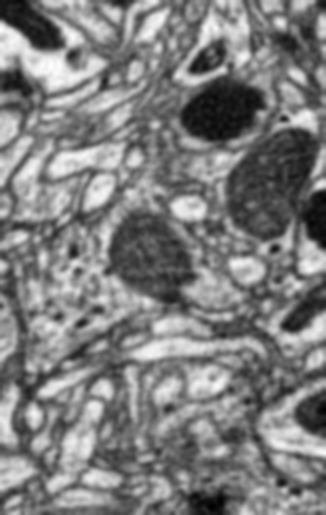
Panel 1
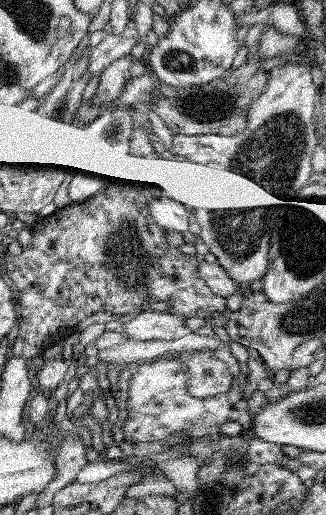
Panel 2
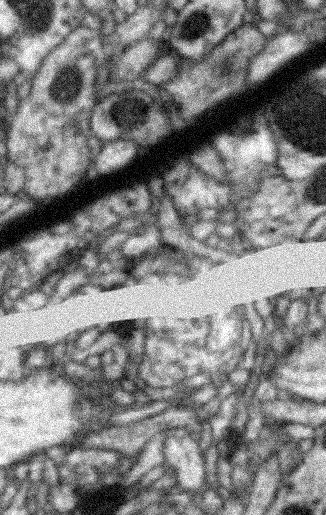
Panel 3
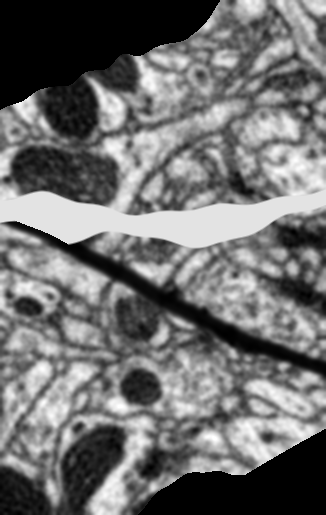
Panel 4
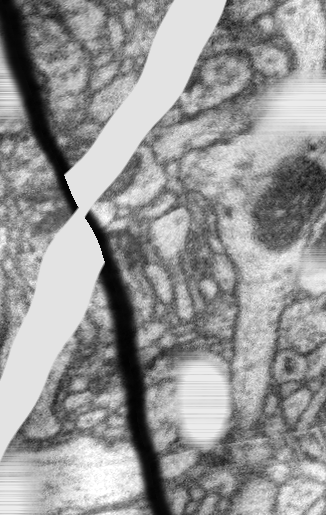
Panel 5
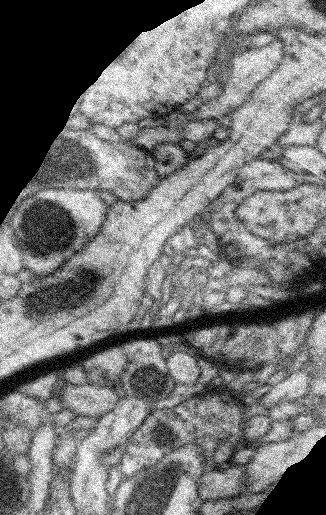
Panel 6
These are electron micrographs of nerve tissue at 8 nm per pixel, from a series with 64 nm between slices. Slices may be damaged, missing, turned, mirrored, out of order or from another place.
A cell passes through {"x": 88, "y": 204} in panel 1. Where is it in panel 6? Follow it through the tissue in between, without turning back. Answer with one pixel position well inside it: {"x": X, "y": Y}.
{"x": 182, "y": 368}

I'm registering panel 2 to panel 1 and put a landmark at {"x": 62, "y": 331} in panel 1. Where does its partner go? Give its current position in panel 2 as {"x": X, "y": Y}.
{"x": 47, "y": 316}

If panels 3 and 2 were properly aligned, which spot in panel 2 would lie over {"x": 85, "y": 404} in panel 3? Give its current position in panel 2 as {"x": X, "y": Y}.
{"x": 72, "y": 459}

